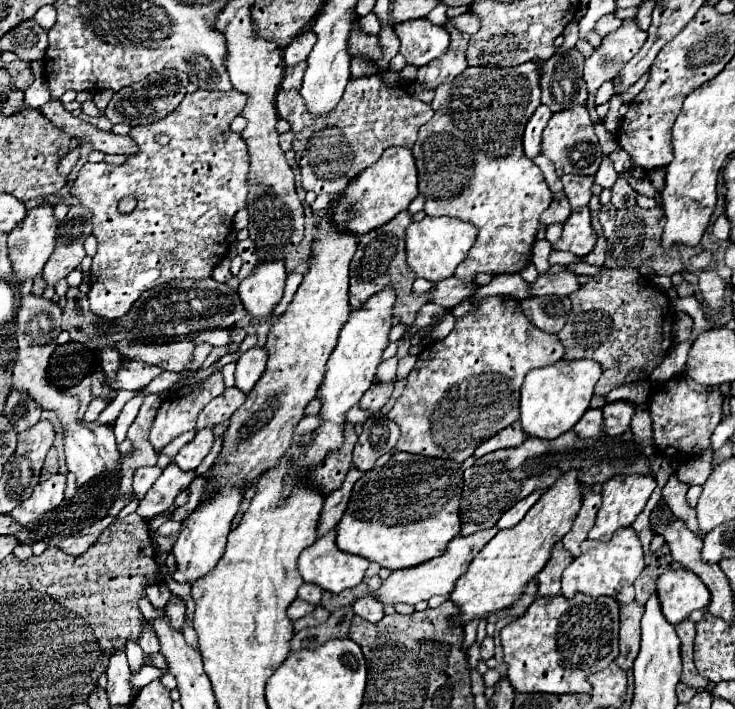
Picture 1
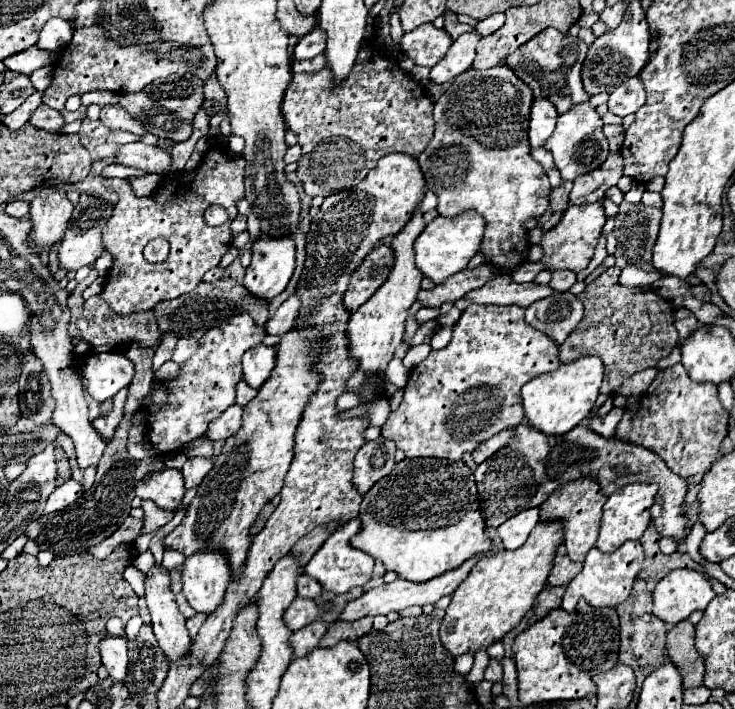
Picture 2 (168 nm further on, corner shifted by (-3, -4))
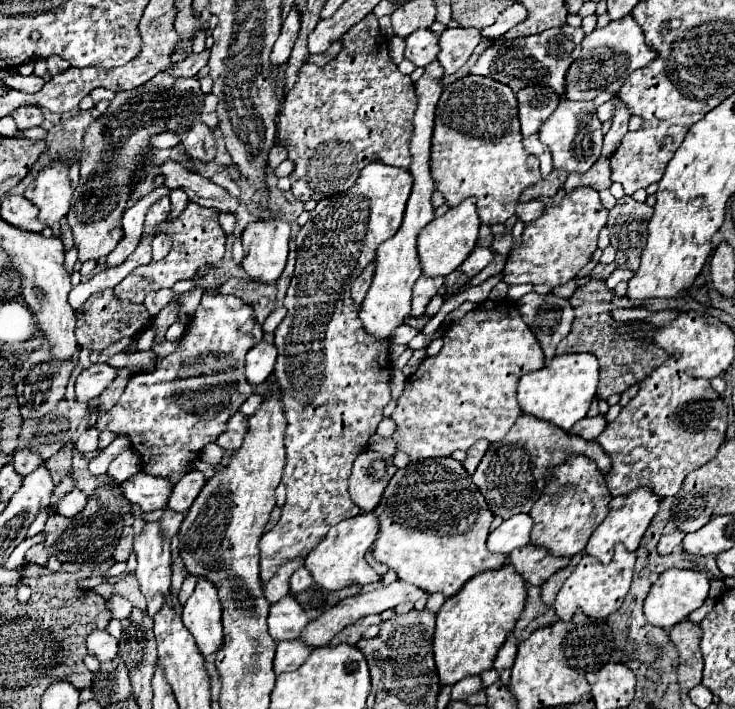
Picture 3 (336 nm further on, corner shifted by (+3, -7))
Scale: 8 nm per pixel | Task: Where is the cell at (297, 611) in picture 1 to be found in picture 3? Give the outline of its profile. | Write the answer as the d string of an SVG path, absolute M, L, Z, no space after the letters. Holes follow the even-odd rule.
M290 593L270 607L268 631L274 641L300 637L302 629L306 629L308 623L310 623L310 619L306 617L306 613L300 607L300 603L296 601L296 597Z

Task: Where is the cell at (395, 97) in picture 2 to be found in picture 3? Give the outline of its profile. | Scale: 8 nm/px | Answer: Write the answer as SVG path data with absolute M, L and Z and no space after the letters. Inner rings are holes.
M374 13L366 15L366 19L358 21L354 27L350 27L350 31L346 31L346 35L342 35L342 51L338 57L334 57L330 63L326 63L324 67L318 67L318 65L304 65L298 73L298 81L294 83L294 87L286 93L284 97L284 103L282 103L282 109L280 109L280 115L278 115L278 143L284 145L288 149L288 157L294 161L294 171L290 173L290 181L292 181L292 193L298 201L320 201L320 199L326 199L330 195L336 195L336 193L344 193L346 189L350 189L350 185L354 185L354 181L358 179L360 171L374 163L374 161L382 161L386 165L398 165L398 167L404 167L408 169L410 163L412 163L412 155L408 151L410 147L410 139L412 139L412 133L414 133L414 125L412 125L412 117L414 117L414 111L416 111L416 93L414 93L414 83L410 77L402 75L396 67L396 63L392 63L390 55L388 55L388 39L380 33L380 25L378 25L378 17Z

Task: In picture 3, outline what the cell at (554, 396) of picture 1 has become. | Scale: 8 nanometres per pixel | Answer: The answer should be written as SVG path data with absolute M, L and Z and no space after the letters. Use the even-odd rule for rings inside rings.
M566 353L550 359L540 371L528 373L518 385L518 405L524 413L554 423L556 427L570 431L570 427L586 417L598 385L598 359L590 353Z

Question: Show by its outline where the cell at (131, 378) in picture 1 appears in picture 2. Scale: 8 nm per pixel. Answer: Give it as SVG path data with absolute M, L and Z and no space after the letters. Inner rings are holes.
M122 352L92 354L84 366L88 394L104 402L132 382L132 362Z

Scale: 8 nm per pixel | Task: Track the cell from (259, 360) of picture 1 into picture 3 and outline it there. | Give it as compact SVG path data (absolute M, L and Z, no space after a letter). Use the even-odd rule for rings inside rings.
M258 343L246 353L246 379L252 387L262 385L274 371L276 363L276 347L272 343Z

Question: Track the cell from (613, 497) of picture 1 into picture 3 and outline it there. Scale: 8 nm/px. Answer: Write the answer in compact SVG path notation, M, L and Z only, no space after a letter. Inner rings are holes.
M638 487L638 489L630 491L628 495L612 497L612 501L608 505L610 513L600 523L600 527L592 533L592 537L590 537L588 545L586 545L586 553L594 555L600 563L610 563L610 559L614 555L616 543L622 543L628 551L636 551L638 545L640 545L640 539L642 539L644 531L648 529L652 517L658 511L658 503L660 503L660 497L654 495L648 487Z

